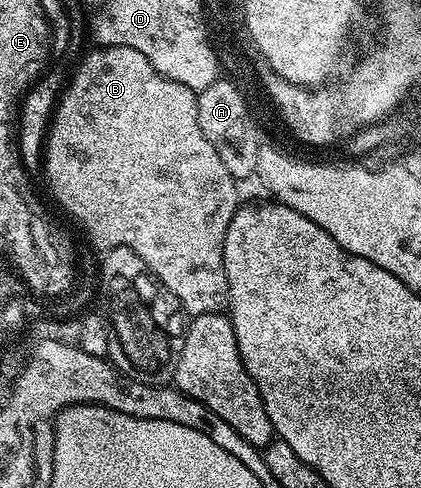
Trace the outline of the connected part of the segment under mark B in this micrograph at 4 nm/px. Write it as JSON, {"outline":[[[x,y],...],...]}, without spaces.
{"outline":[[[97,46],[94,49],[94,52],[89,52],[82,58],[81,65],[77,69],[72,69],[56,108],[53,109],[53,118],[49,122],[49,131],[45,138],[43,176],[49,179],[49,188],[53,191],[54,198],[85,227],[86,234],[101,247],[101,250],[119,246],[135,250],[135,254],[143,258],[145,267],[152,272],[154,280],[181,304],[182,312],[190,317],[225,312],[229,306],[229,287],[223,266],[223,242],[227,238],[227,226],[231,226],[231,218],[239,207],[239,199],[237,200],[239,184],[227,172],[215,147],[199,128],[199,115],[196,109],[198,93],[159,74],[155,66],[151,66],[151,62],[147,62],[147,58],[139,54],[139,50],[131,50],[131,46],[118,48]]]}

